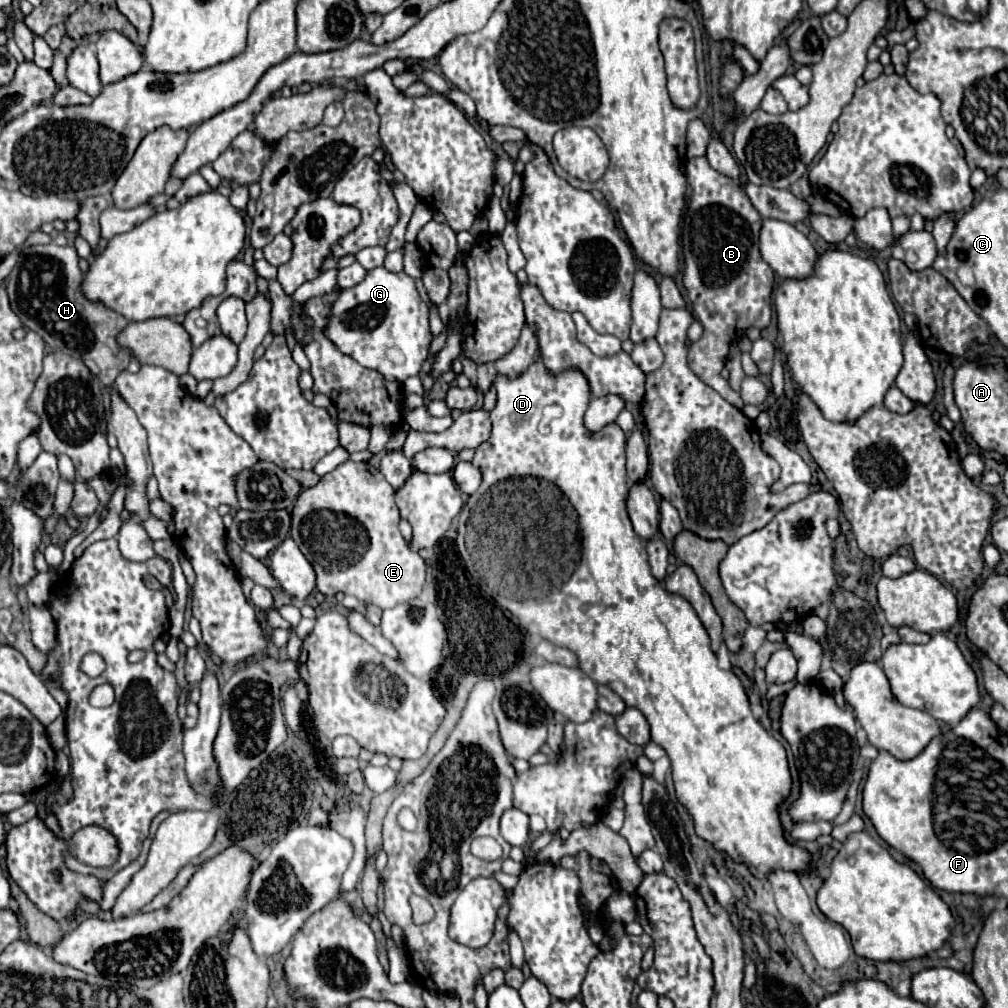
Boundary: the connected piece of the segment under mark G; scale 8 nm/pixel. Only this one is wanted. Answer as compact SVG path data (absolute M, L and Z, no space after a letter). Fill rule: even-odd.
M384 266L370 270L360 284L340 290L336 302L330 304L328 324L322 332L342 354L400 384L420 372L434 340L428 324L428 306L418 296L414 278L406 272L392 274ZM390 348L396 348L396 362L388 356Z

